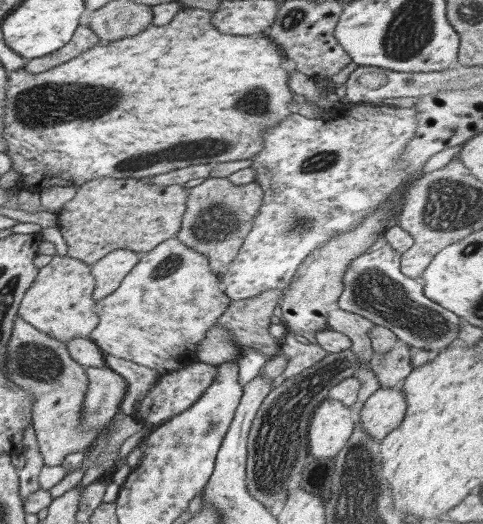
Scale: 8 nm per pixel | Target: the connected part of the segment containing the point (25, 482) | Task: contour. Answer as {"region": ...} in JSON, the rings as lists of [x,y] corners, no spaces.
{"region":[[[32,424],[22,430],[22,443],[25,446],[24,456],[26,463],[22,468],[16,469],[17,483],[19,483],[19,499],[23,501],[27,495],[38,488],[38,474],[43,464],[43,459],[38,451],[34,428]]]}

